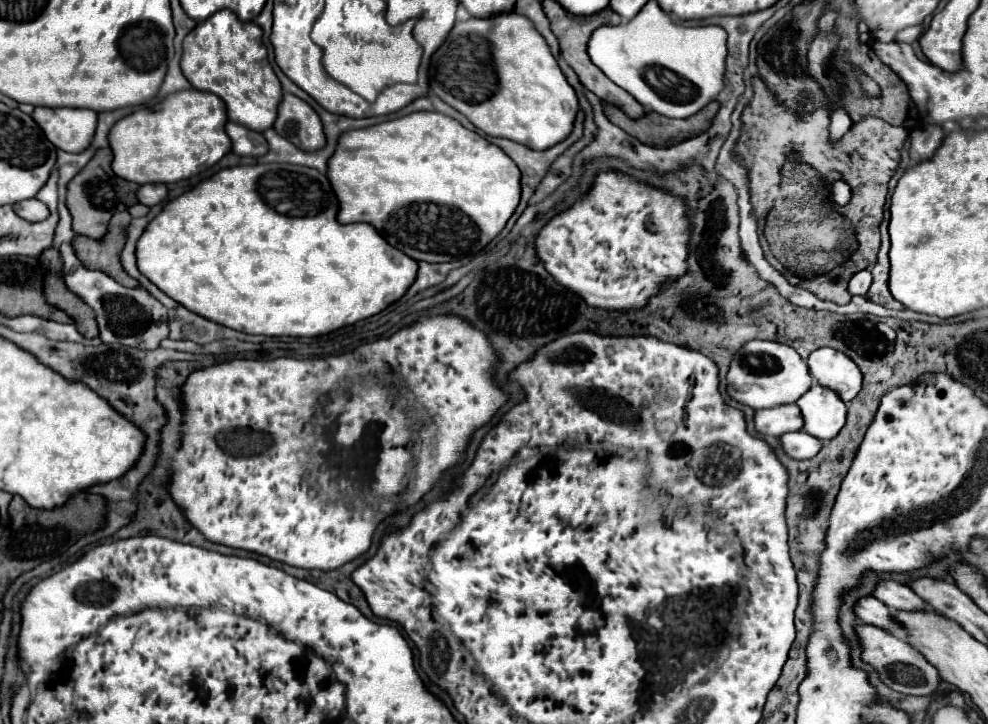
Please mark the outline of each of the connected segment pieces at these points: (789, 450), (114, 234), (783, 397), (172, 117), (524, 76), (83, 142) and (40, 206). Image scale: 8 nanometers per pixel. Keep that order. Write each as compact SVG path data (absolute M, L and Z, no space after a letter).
M803 429L801 431L789 431L779 441L783 445L783 451L789 457L793 457L793 459L815 457L817 455L817 449L821 449L821 441L815 439L815 437L811 437Z
M127 211L115 213L109 221L109 227L103 239L77 235L71 245L75 249L75 255L83 261L83 265L89 265L89 269L101 269L103 273L113 277L117 283L125 287L137 287L139 281L129 277L119 263L119 251L123 249L125 229L129 221L131 221L131 215Z
M747 341L731 359L727 371L729 397L751 409L767 409L785 403L795 403L813 385L807 365L799 353L779 341Z
M199 89L171 93L157 109L137 109L111 127L111 169L117 173L117 177L137 185L175 183L179 179L189 179L213 167L223 155L231 151L225 123L225 103L215 93Z
M515 11L487 19L471 17L467 21L457 21L455 29L451 29L443 45L431 57L429 87L441 101L463 113L477 129L493 137L521 141L521 145L529 145L531 149L547 149L563 141L573 127L577 111L575 91L563 77L545 39L525 15Z
M35 107L31 117L41 127L45 139L67 153L87 149L97 125L97 113L91 109Z
M27 199L27 201L21 201L17 205L13 205L13 211L23 217L25 221L43 221L47 217L47 207L45 203L37 201L37 199Z

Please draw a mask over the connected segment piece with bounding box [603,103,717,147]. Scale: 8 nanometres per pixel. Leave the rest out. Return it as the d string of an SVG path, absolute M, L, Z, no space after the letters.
M709 103L699 113L687 119L669 119L661 117L653 111L647 111L639 119L629 119L621 109L613 105L603 105L603 111L611 123L621 127L625 133L637 137L639 141L647 145L659 145L669 147L677 141L683 141L685 137L693 137L697 133L703 133L709 127L709 121L713 119L713 113L717 113L717 105Z

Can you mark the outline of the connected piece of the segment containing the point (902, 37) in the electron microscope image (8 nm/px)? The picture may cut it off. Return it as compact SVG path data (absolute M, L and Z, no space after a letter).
M915 25L915 27L909 27L909 29L901 29L897 35L895 35L895 41L903 41L903 43L913 43L919 35L921 35L923 27L921 25Z

